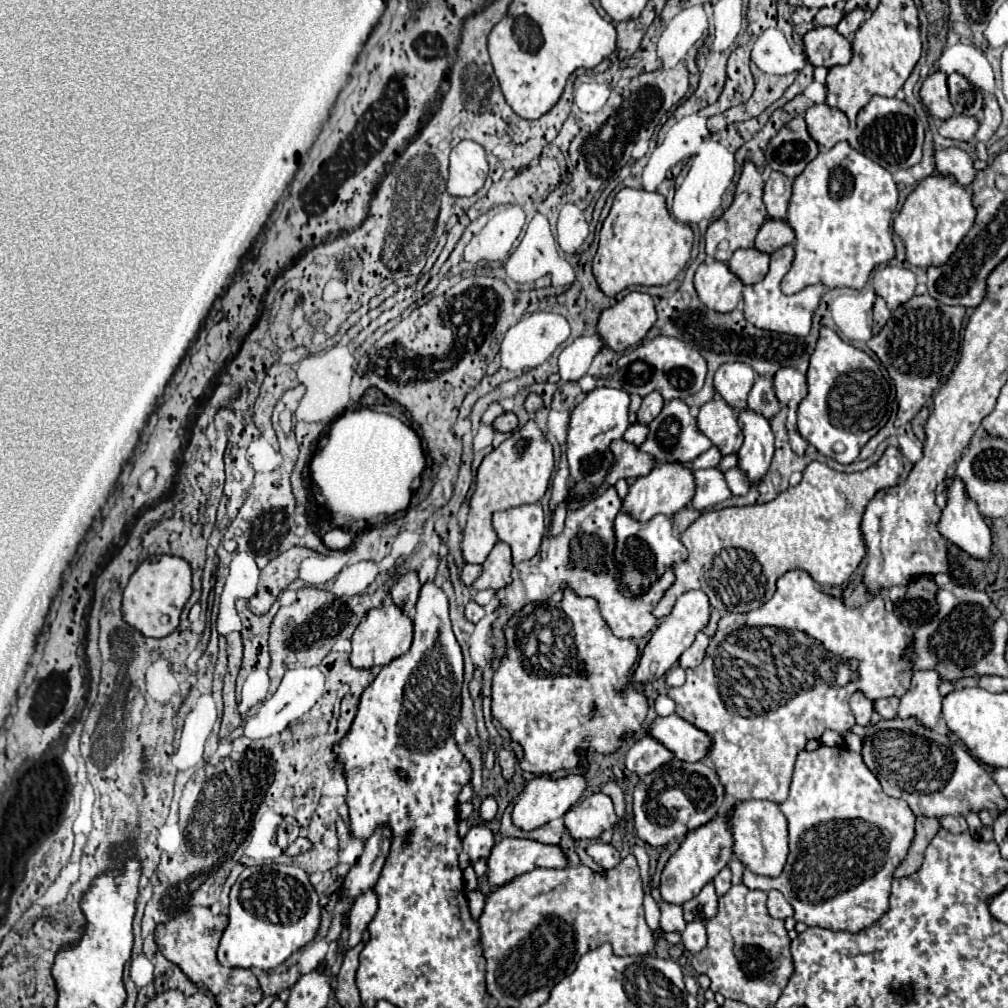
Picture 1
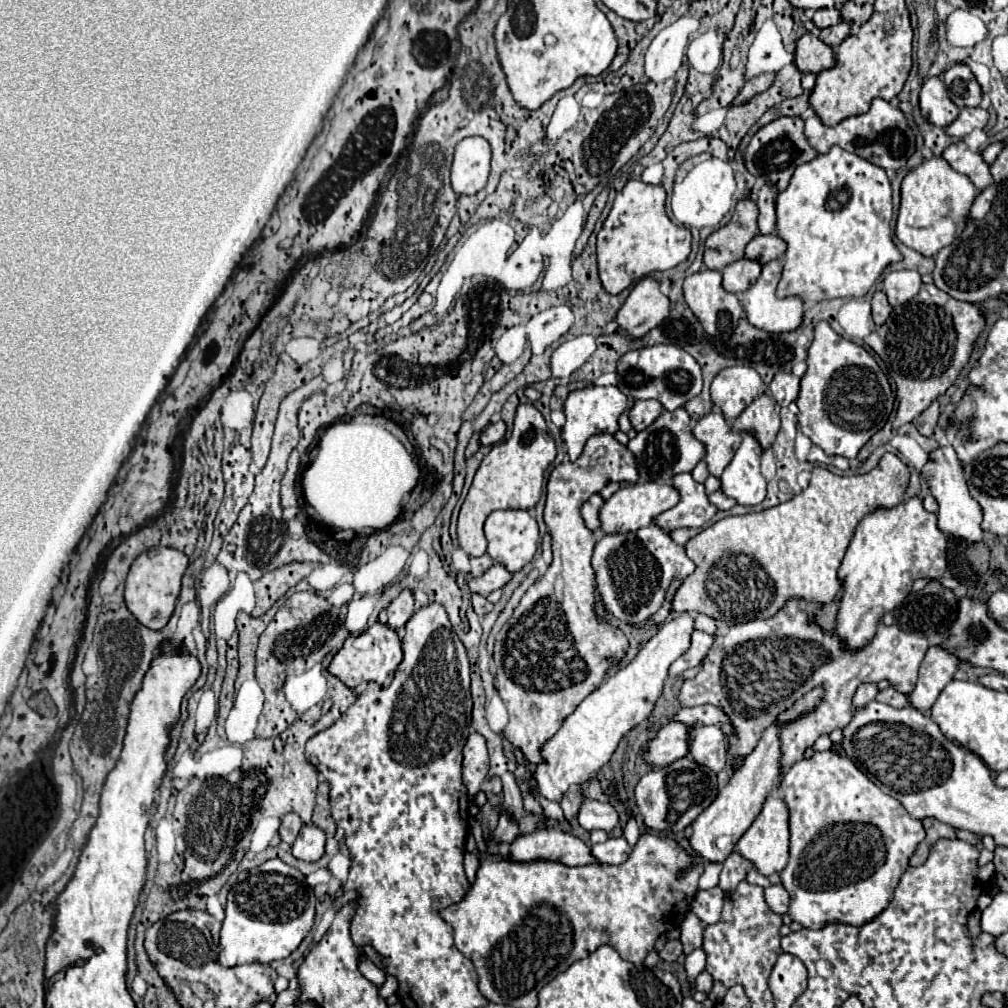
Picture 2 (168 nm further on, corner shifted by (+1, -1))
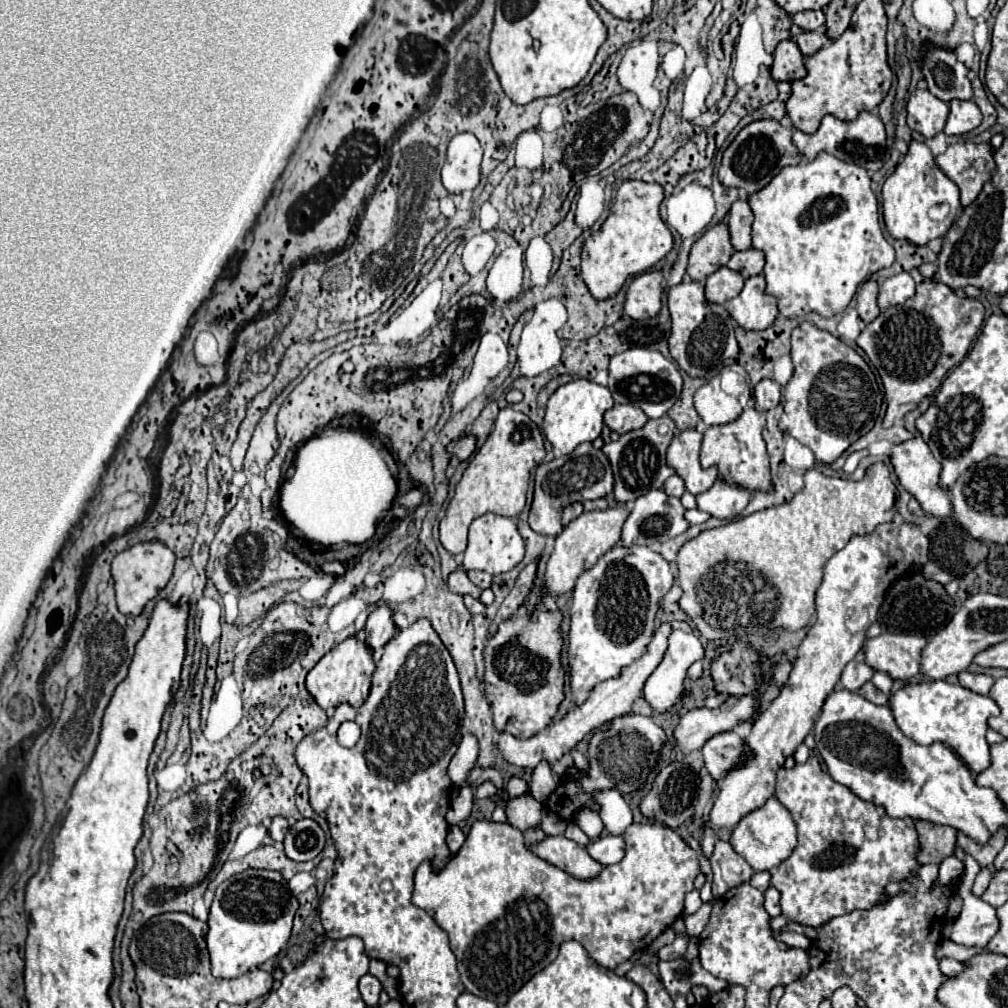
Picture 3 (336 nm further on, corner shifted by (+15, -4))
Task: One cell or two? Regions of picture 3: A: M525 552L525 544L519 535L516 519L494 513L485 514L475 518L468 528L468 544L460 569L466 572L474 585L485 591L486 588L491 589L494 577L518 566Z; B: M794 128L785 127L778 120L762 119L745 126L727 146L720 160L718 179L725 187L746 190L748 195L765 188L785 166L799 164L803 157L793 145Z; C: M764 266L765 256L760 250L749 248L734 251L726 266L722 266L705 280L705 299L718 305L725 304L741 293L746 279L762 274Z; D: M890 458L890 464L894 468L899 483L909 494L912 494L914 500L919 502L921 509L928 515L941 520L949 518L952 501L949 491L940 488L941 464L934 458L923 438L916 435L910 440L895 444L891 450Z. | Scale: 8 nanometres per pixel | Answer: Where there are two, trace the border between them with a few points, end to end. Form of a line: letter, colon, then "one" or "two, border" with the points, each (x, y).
A: two, border (466, 573), (470, 569), (479, 569), (494, 576)
B: one
C: two, border (726, 265), (740, 273), (745, 279)
D: one

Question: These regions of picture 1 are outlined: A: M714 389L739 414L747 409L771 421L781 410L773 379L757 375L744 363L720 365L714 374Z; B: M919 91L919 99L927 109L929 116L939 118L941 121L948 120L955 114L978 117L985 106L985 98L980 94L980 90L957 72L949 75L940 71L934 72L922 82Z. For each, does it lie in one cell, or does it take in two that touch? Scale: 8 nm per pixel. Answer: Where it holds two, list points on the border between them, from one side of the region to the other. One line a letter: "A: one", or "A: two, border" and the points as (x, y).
A: two, border (757, 375), (747, 396), (747, 408)
B: two, border (947, 75), (948, 99), (956, 113)

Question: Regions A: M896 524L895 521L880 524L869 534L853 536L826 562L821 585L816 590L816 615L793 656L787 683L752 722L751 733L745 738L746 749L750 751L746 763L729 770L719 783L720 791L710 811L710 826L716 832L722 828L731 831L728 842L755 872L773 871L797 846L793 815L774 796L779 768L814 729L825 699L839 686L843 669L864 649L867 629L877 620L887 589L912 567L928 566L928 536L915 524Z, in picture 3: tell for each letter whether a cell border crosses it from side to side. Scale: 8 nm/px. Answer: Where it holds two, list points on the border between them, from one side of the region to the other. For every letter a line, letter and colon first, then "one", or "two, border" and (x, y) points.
A: two, border (773, 796), (771, 795), (760, 806), (749, 811), (731, 831)

